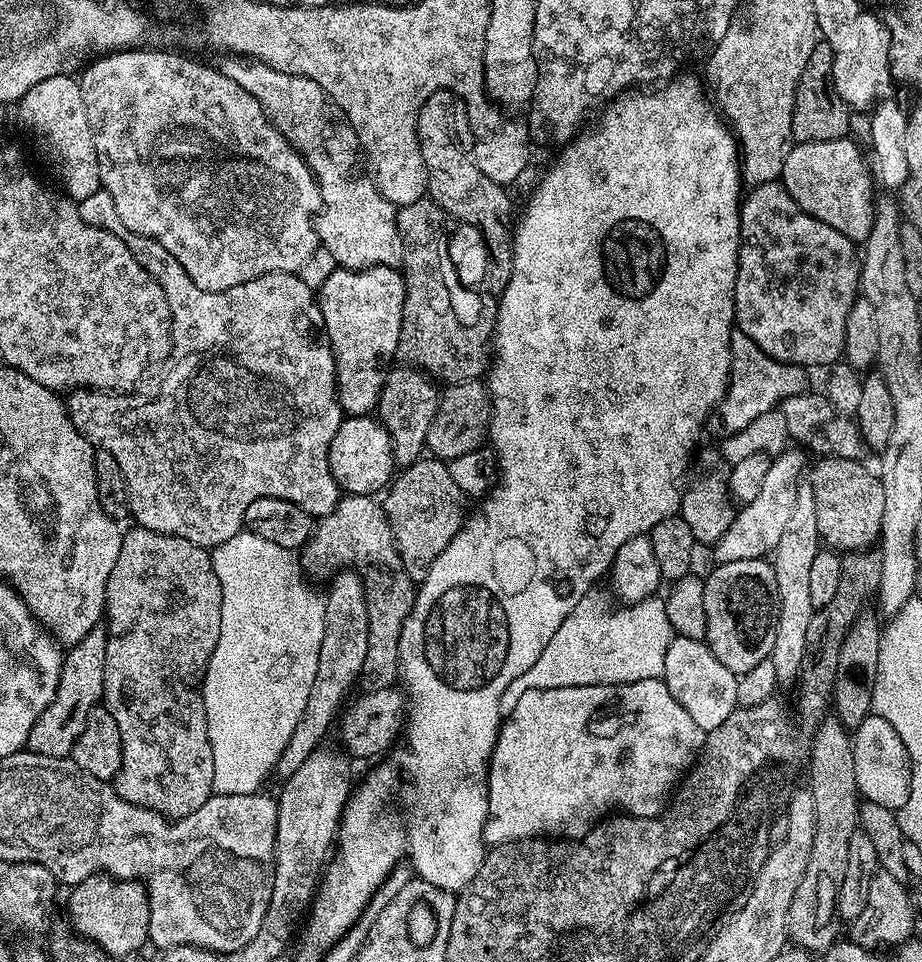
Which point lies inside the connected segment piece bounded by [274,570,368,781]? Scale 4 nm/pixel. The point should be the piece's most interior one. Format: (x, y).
(342, 655)

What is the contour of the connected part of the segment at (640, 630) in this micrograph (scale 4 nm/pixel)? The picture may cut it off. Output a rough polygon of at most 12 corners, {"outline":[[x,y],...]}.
{"outline":[[597,586],[570,610],[526,690],[659,680],[673,638],[663,599],[614,605]]}

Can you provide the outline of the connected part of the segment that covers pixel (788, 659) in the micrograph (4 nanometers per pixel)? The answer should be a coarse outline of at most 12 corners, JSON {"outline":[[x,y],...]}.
{"outline":[[811,483],[772,553],[777,685],[795,685],[815,608],[808,592],[820,550]]}

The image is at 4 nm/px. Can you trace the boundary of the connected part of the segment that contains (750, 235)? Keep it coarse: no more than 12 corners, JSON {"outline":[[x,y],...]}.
{"outline":[[780,180],[740,205],[735,327],[831,366],[857,245]]}

